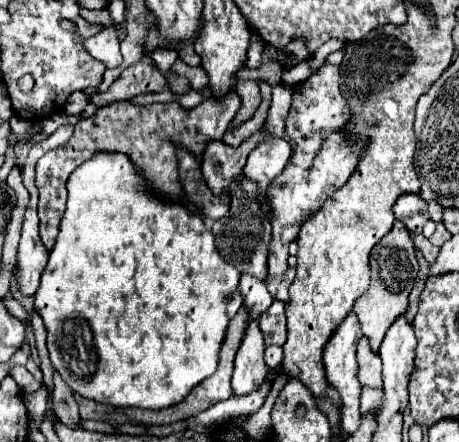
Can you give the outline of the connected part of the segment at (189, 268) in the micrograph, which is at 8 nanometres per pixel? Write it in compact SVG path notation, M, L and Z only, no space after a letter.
M95 154L91 160L75 168L67 180L67 210L61 220L61 230L55 240L55 246L49 254L49 262L41 274L41 284L35 292L35 312L43 318L47 330L47 350L51 358L51 366L61 374L65 384L87 400L95 400L99 404L109 404L113 408L141 408L141 410L161 410L183 402L189 392L211 376L219 364L219 350L227 336L229 320L243 306L243 296L237 288L239 270L227 264L219 252L215 250L215 242L211 230L207 228L201 216L189 214L185 204L167 202L161 196L149 192L139 174L135 172L131 160L125 154Z

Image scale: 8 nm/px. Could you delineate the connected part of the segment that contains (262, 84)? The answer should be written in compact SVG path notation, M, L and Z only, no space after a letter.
M259 80L258 86L262 97L259 108L247 122L224 134L222 141L226 144L238 147L264 125L271 102L271 86L264 80Z

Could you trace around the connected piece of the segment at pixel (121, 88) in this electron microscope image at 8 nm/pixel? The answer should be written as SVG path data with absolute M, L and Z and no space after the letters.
M143 56L141 62L125 68L121 76L109 86L107 92L93 94L91 102L97 108L103 108L121 100L131 100L133 96L163 92L163 88L165 88L165 78L161 76L153 60L149 56Z

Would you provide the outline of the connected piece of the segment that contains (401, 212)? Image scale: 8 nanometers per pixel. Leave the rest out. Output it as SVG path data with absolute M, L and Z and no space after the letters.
M417 194L399 196L393 206L393 212L395 212L395 218L399 222L403 222L407 226L407 230L413 234L419 234L423 230L425 222L429 220L427 202L421 200Z

